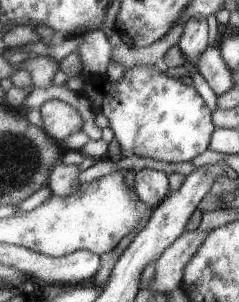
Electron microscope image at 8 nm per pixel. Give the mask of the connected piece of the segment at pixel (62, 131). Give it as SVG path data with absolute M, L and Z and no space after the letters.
M48 100L40 106L42 127L57 143L82 128L82 117L70 104L60 100Z

